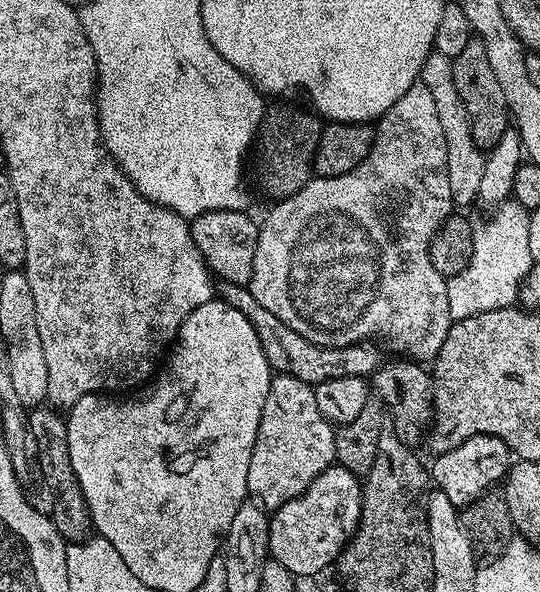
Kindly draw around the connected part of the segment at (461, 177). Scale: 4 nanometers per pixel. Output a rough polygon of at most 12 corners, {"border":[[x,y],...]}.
{"border":[[433,52],[420,83],[446,142],[453,204],[477,200],[485,170],[452,58]]}

